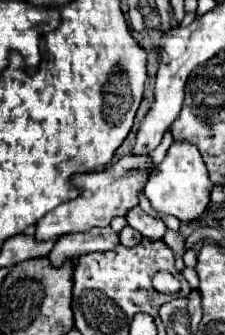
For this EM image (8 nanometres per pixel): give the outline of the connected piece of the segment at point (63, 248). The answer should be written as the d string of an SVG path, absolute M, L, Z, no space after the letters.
M111 226L107 228L93 228L89 232L65 234L55 242L55 248L49 254L49 260L55 268L63 266L69 260L77 260L87 252L97 250L113 250L119 244L119 234L113 232Z

